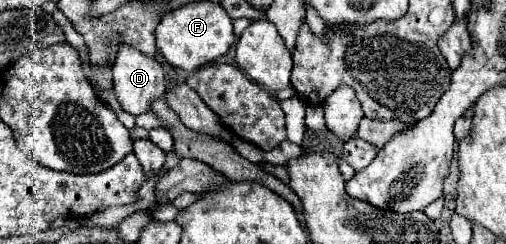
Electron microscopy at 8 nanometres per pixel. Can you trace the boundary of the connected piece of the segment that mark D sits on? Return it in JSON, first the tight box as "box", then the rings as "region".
{"box":[113,44,165,114],"region":[[[121,44],[113,64],[113,88],[121,108],[129,114],[141,114],[149,110],[149,104],[165,92],[165,66],[153,58],[145,56],[139,50],[133,50],[127,44]]]}

